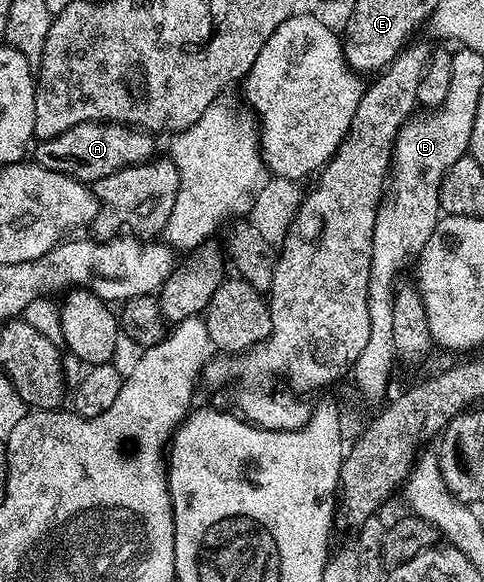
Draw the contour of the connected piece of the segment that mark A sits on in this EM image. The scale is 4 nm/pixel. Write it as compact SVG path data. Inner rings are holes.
M108 122L80 124L71 126L71 130L55 138L40 141L32 149L31 156L39 166L47 170L65 172L79 181L92 182L107 174L130 168L133 164L143 164L146 160L154 159L153 140L150 133L136 126Z

